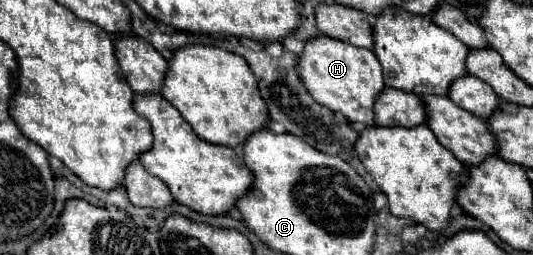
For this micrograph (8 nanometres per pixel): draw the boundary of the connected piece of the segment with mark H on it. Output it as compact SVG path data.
M317 35L305 43L305 49L297 57L297 73L319 105L345 115L349 121L373 125L373 101L385 85L381 65L375 61L371 49L353 47L339 39Z

